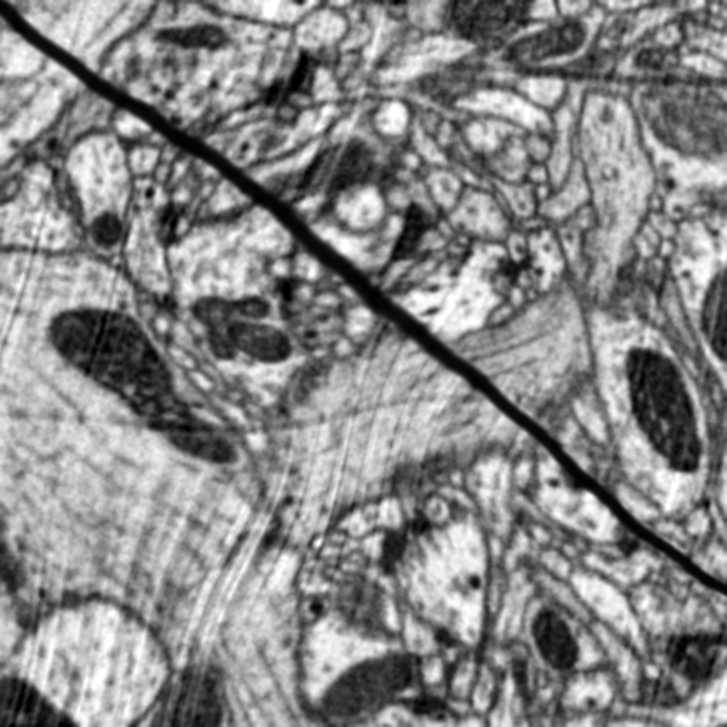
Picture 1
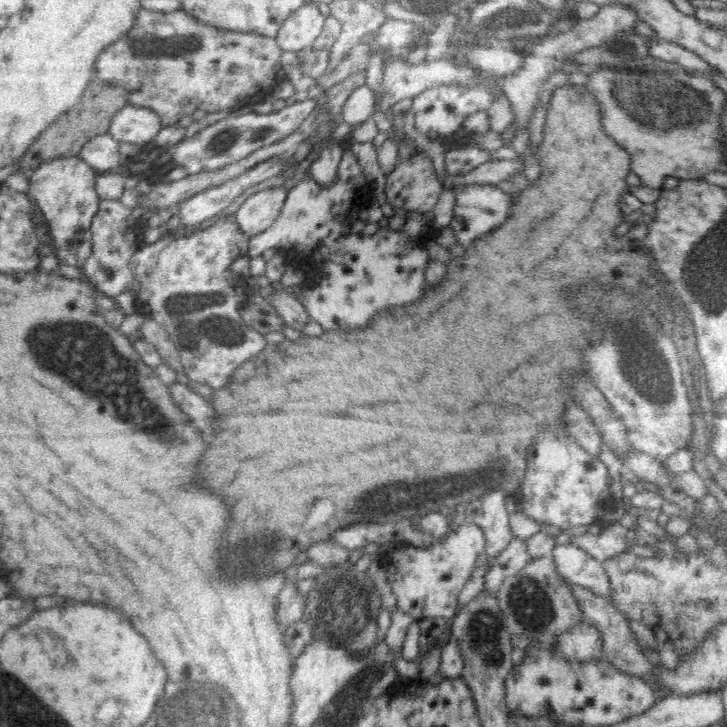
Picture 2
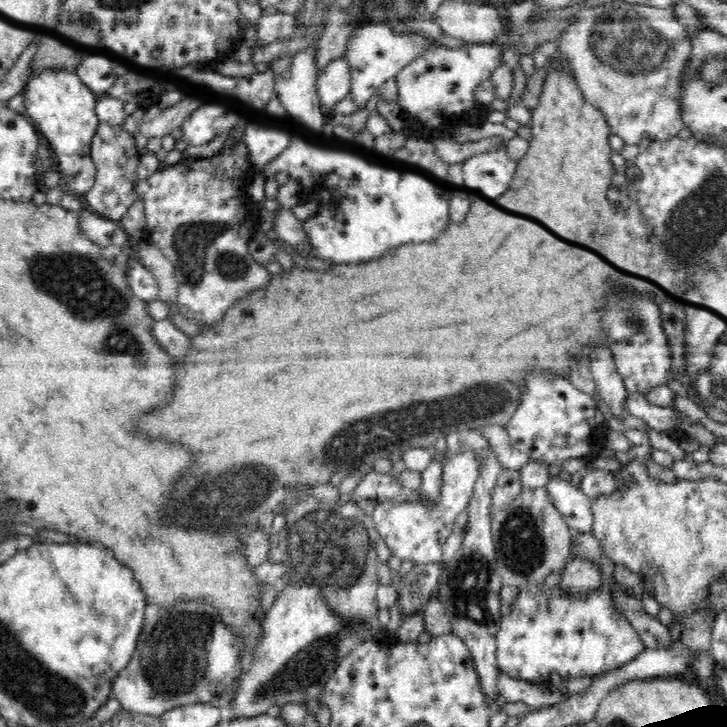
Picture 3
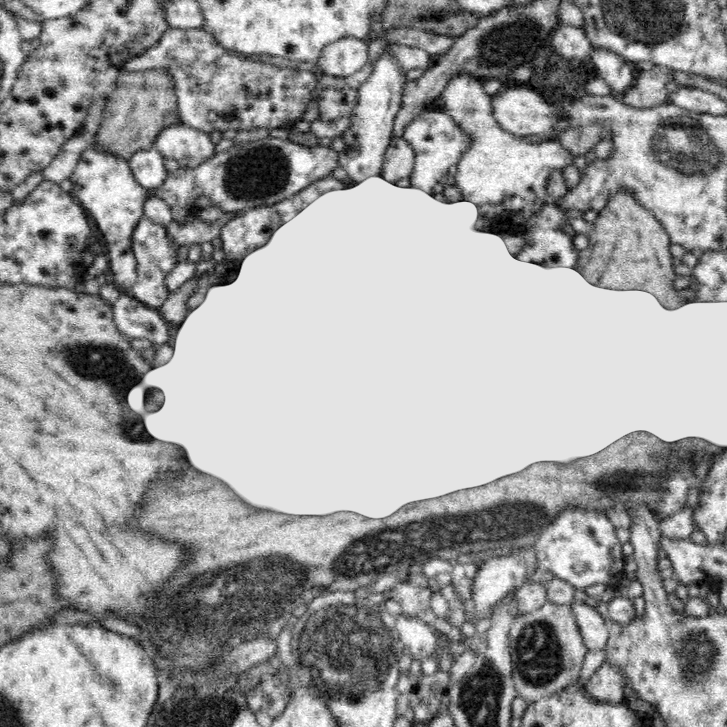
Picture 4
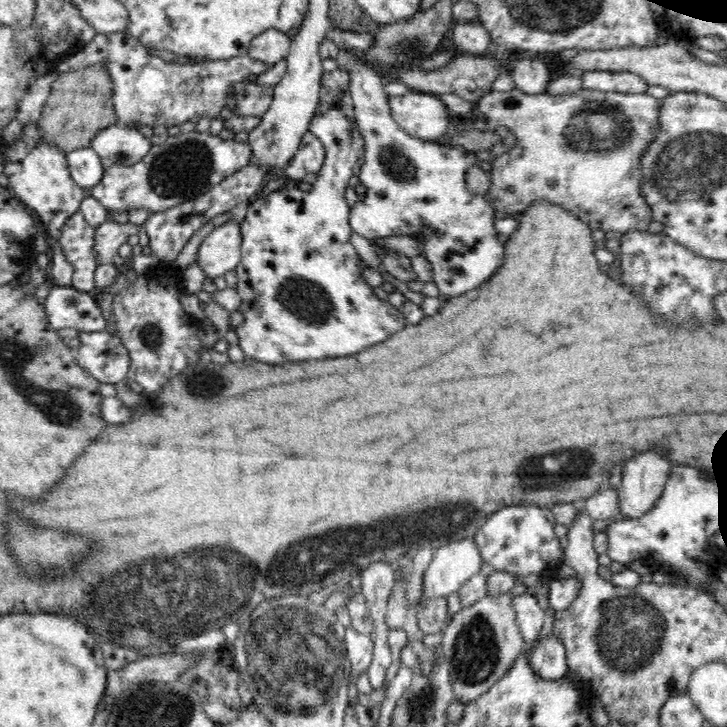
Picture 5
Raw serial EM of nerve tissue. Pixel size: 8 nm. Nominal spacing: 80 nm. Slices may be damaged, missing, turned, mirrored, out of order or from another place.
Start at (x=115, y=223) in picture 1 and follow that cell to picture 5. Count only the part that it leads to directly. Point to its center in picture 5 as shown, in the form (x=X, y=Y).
(x=39, y=173)

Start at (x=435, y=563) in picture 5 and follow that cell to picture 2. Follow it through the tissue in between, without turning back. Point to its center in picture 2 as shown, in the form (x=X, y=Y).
(x=429, y=581)

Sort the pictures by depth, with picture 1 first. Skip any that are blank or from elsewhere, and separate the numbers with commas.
1, 2, 3, 4, 5

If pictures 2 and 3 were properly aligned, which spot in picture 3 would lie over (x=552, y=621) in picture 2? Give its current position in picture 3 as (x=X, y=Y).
(x=543, y=567)

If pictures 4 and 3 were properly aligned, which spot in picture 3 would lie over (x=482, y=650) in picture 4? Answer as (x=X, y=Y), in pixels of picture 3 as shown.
(x=464, y=540)

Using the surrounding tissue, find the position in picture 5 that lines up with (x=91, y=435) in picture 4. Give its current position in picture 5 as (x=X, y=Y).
(x=22, y=418)

